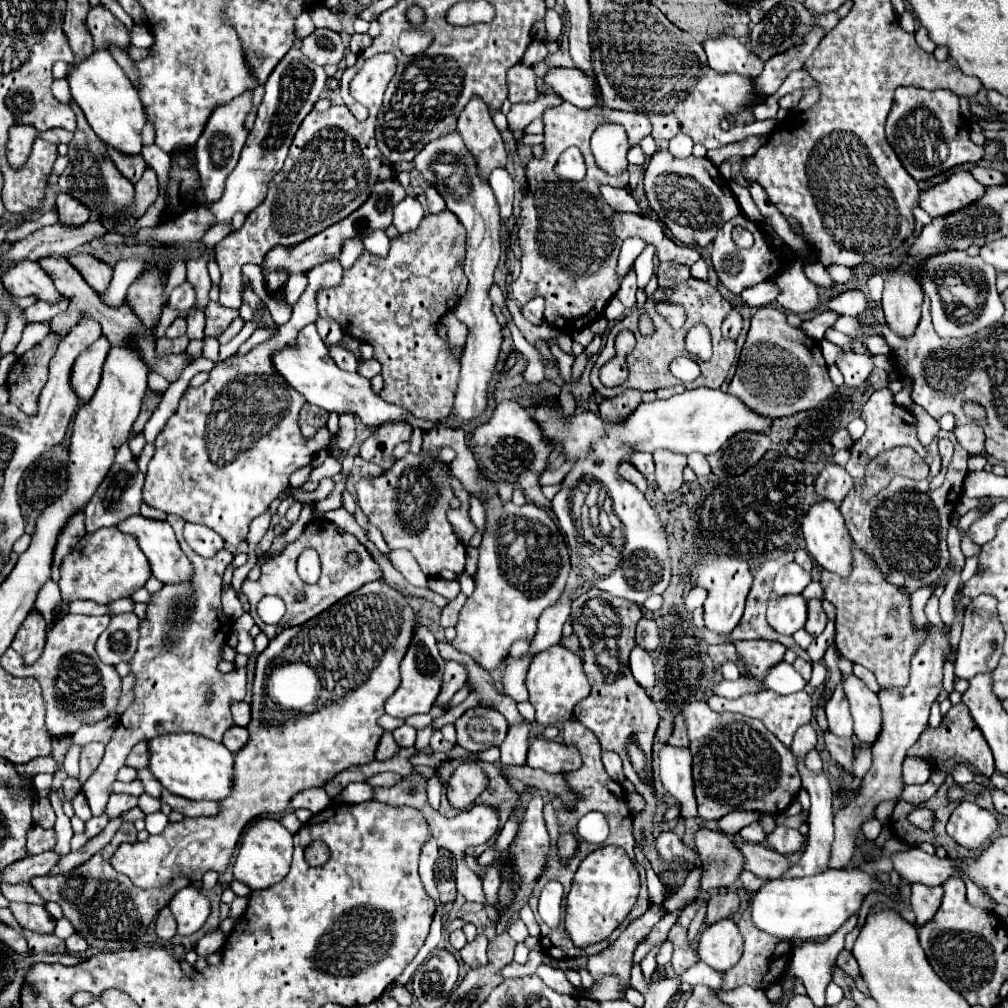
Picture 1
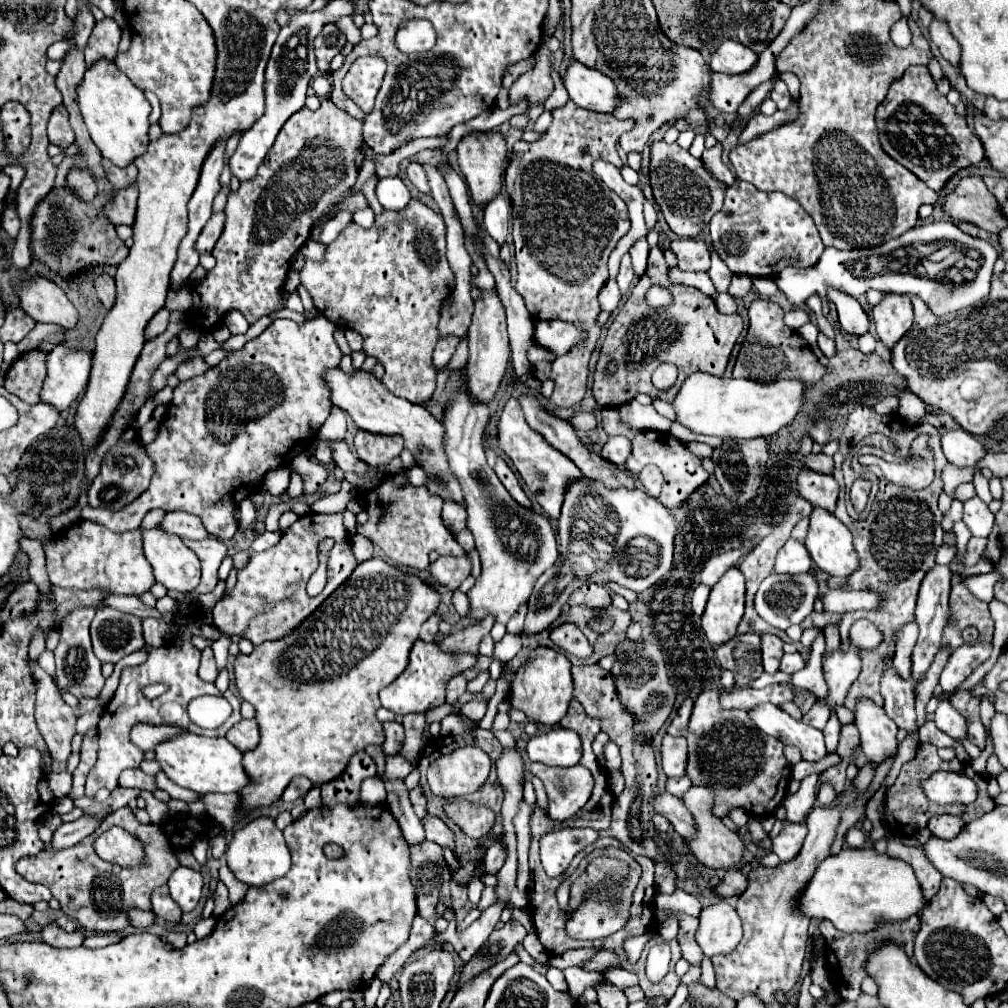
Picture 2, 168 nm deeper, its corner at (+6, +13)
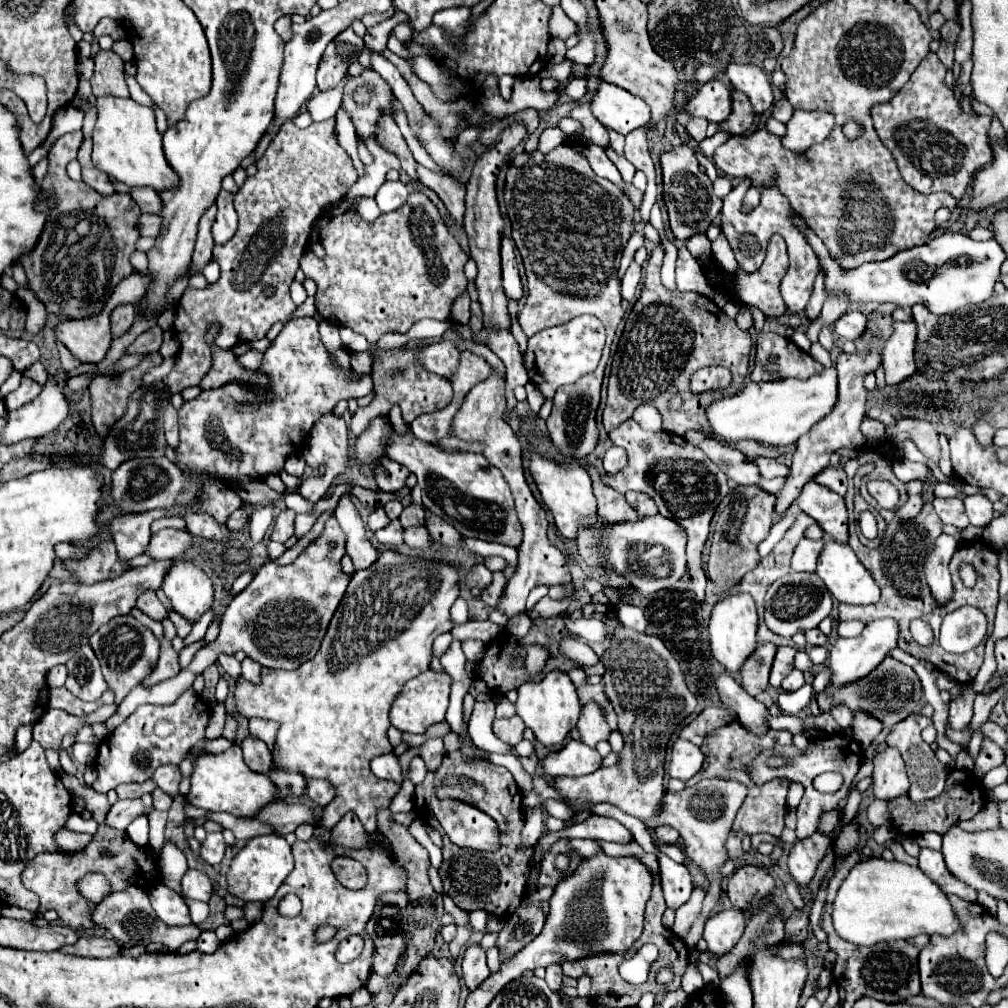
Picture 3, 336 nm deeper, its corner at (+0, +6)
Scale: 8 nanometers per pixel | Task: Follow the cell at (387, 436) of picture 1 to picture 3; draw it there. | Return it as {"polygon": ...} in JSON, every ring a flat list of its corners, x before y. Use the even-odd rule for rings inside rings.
{"polygon":[[382,458,374,466,374,478,376,478,376,484,382,492,400,490,406,482,406,476,408,476,408,470,390,458]]}

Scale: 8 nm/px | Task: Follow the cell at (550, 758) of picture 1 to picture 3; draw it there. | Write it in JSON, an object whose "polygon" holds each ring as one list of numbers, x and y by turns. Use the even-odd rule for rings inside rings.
{"polygon":[[570,740,564,748,546,754,542,760,542,768,550,776,584,776,592,774,600,768,602,756,576,740]]}

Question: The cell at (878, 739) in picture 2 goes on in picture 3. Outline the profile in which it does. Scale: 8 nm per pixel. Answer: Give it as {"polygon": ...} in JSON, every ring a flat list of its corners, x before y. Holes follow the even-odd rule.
{"polygon":[[886,746,874,756,874,774,872,788,874,796,880,800,892,800,908,792,908,776,904,760,896,746]]}

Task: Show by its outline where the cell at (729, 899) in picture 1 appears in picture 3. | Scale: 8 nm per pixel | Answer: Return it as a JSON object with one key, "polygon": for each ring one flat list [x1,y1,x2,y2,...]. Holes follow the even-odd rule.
{"polygon":[[744,866,738,868,730,878,728,878,728,898,734,906,746,910,754,904,756,906,774,890,774,880,766,870,760,870,756,866]]}

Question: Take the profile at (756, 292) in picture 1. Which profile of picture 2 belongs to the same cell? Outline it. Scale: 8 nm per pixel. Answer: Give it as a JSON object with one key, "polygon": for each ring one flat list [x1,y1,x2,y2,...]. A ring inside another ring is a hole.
{"polygon":[[938,221,938,223,928,223,910,229,908,233,890,239,888,243,874,247,874,249,852,249,852,251,838,251,838,249,824,249,820,261,812,269,794,269,788,267,776,277,778,289,782,289,788,297,788,301,798,307,802,305,808,297,818,295,822,301,822,307,828,309,828,289,836,289,840,293,846,293,850,297,862,297,866,291,876,289,880,293,898,293,898,295,918,295,932,313,936,315,946,315,952,311,960,311,964,307,972,307,978,301,984,301,990,291,990,277,992,277,992,265,998,257,998,251,988,243,986,239,966,235,960,231,954,223,950,221],[930,243,964,243,964,245,986,245,986,255,978,253,980,257,974,261,974,267,968,269,966,273,960,269,960,277,936,277,930,279,926,269,920,265,920,253,918,245,930,245]]}

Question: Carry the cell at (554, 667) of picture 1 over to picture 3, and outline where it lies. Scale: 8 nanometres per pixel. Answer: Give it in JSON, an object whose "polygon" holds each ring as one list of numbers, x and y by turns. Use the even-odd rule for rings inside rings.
{"polygon":[[550,670,542,680,528,680,518,688,518,700,514,702,516,714,524,720,528,728,534,730,536,738,544,746,560,744,568,732,576,726,580,718,580,704,576,696,576,688,566,672,562,670]]}

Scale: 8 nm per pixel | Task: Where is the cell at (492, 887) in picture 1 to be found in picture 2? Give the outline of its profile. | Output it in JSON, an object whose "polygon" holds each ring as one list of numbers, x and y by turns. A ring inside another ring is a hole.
{"polygon":[[494,841,490,847,488,847,488,851,486,851,486,857,484,857,484,871,486,873,498,873,500,871,500,867,504,865,504,861,506,861,506,855,508,853,504,853,504,847,500,845,500,841]]}

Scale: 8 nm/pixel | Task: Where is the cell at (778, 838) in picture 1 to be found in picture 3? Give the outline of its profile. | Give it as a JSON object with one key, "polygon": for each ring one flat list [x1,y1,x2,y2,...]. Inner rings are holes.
{"polygon":[[814,832,812,836,808,836,804,840,796,840,792,844,792,848,788,852,788,870,800,886,808,886,808,882,812,880,812,876,818,868,820,858,826,854,826,848,830,842,832,842,830,836]]}

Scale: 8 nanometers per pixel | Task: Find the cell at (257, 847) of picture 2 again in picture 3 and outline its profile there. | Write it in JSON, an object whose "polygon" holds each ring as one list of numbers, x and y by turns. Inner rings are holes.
{"polygon":[[262,834,262,836,250,838,230,864,230,870,226,874,228,892,242,898,244,902,252,902,252,900,266,902,276,894,276,890,286,880,286,876,292,872,292,868,294,868,292,852,290,852,288,842,282,836]]}

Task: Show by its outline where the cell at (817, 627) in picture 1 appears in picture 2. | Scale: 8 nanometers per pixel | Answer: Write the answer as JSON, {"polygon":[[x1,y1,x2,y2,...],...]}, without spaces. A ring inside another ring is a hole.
{"polygon":[[810,613,800,625,802,629,808,629,808,627,818,627,818,629,824,629,826,625,838,623,841,619,840,614,827,614,827,613]]}

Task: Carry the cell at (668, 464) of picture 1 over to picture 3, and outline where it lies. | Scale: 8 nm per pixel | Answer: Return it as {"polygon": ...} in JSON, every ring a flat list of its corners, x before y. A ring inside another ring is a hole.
{"polygon":[[628,492,626,494,626,500,636,508,636,512,638,512,638,516,646,516,646,514,658,514,658,506,656,506,656,502,648,496,648,494,644,494,644,492]]}

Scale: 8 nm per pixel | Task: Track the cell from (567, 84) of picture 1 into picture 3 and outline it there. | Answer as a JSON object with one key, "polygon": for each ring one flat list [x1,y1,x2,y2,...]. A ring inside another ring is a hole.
{"polygon":[[600,82,590,100,590,110,606,128,620,134,628,134,650,120,650,108,642,98,608,82]]}

